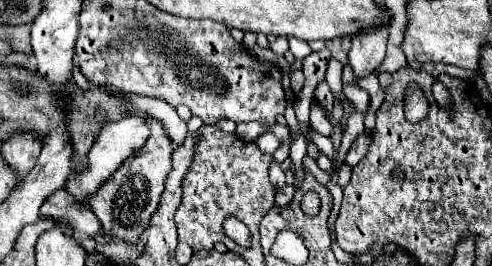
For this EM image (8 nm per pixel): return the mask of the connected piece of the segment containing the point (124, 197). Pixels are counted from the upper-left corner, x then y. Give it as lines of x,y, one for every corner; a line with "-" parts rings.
147,119
151,127
151,137
145,143
141,151
137,151
133,157
129,157
119,171
111,179
99,187
99,191
89,199
91,211
97,215
101,221
103,231
119,241
127,243
137,243
141,233
149,227
149,217
155,213
159,197
163,193
165,177
171,171
171,153
173,147
169,143
169,137
165,135
165,129
157,119

